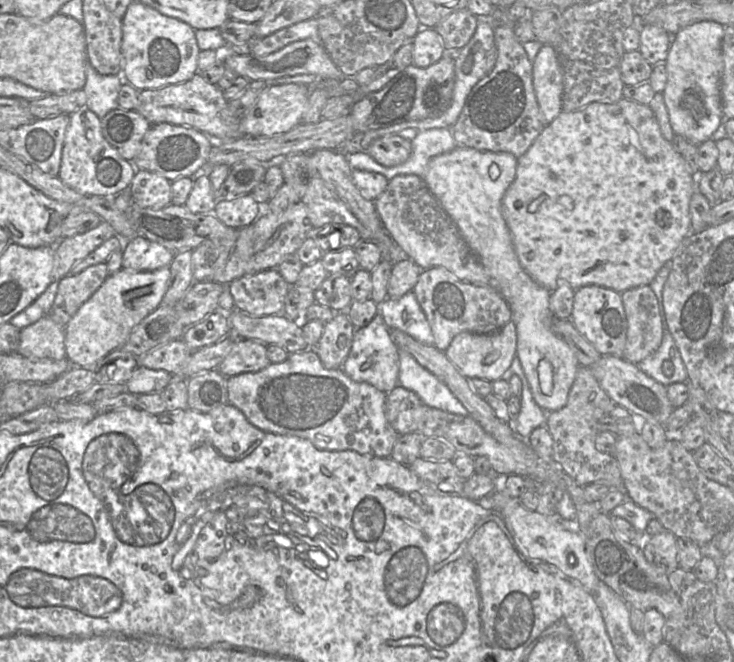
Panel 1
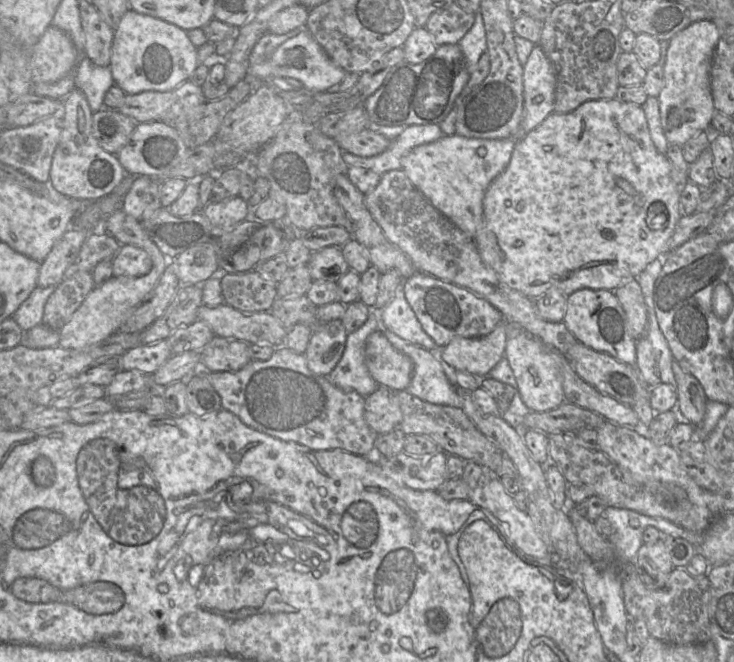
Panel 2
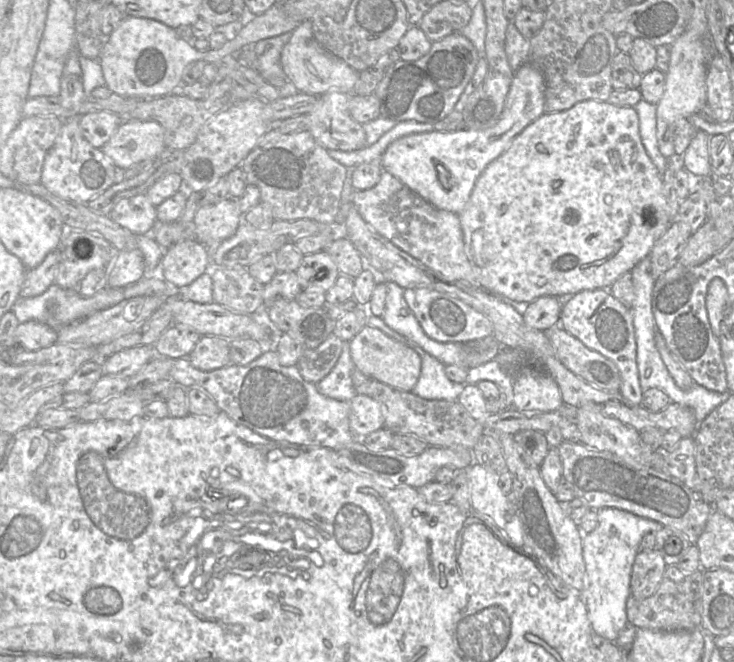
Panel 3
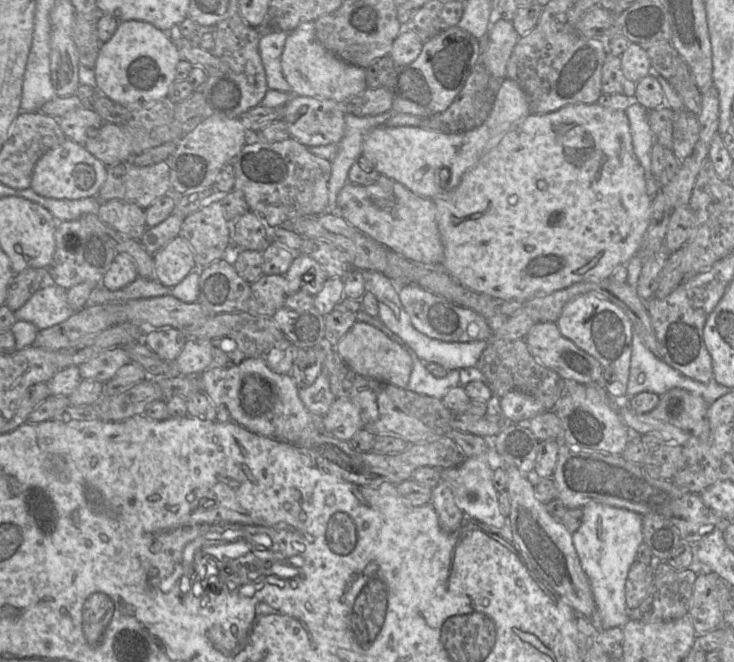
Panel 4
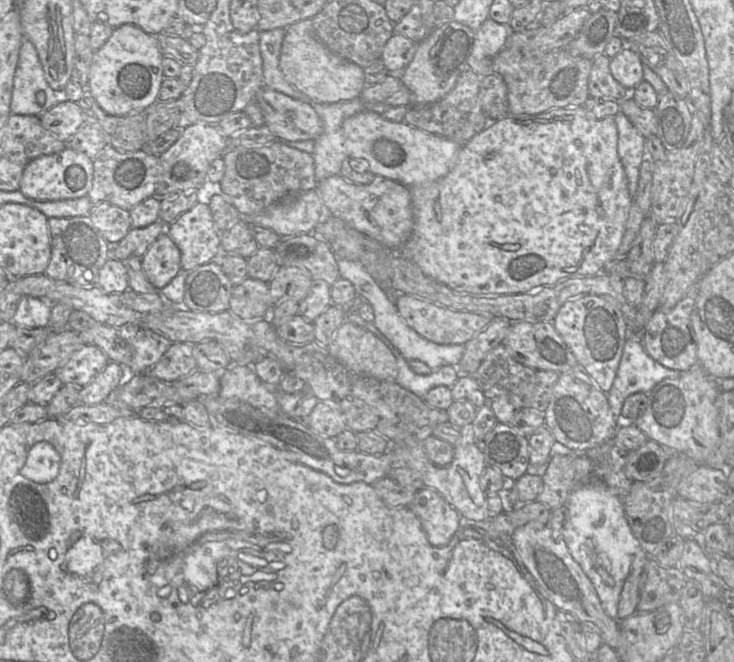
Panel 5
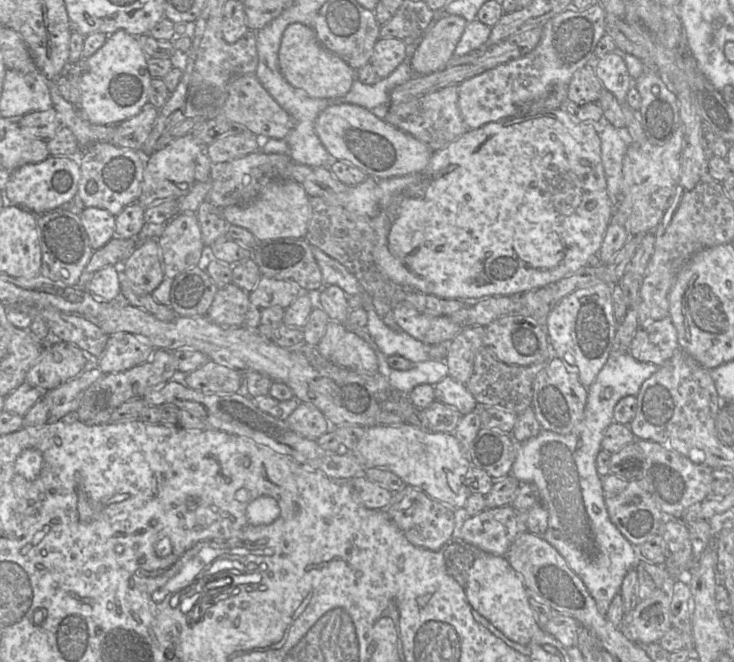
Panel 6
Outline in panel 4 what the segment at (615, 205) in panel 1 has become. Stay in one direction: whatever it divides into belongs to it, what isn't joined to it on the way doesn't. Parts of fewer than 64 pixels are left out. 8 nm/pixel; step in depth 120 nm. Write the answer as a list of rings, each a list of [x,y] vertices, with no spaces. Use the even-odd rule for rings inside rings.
[[[568,104],[545,114],[529,114],[505,134],[500,143],[484,154],[463,175],[454,191],[444,198],[433,200],[436,220],[444,247],[442,268],[462,286],[497,300],[529,299],[566,288],[576,282],[599,282],[610,277],[619,265],[626,264],[638,252],[649,226],[652,198],[647,194],[644,169],[633,151],[630,125],[625,111],[593,104]]]

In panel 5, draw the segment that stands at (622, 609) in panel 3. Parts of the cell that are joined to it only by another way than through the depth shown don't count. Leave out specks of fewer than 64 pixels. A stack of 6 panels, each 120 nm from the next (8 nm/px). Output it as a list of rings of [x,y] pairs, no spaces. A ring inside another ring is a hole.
[[[594,475],[593,480],[590,482],[577,485],[570,494],[565,509],[567,511],[567,519],[562,538],[574,560],[581,566],[592,582],[606,614],[613,619],[617,619],[620,593],[631,573],[633,558],[636,552],[642,549],[625,517],[622,496],[612,492],[602,480],[597,479],[596,475]]]

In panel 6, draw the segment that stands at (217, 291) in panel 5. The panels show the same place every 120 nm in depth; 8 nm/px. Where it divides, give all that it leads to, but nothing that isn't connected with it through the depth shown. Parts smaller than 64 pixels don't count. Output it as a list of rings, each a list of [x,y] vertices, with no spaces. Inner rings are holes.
[[[195,266],[173,278],[170,307],[177,316],[206,316],[218,289],[208,273]]]

